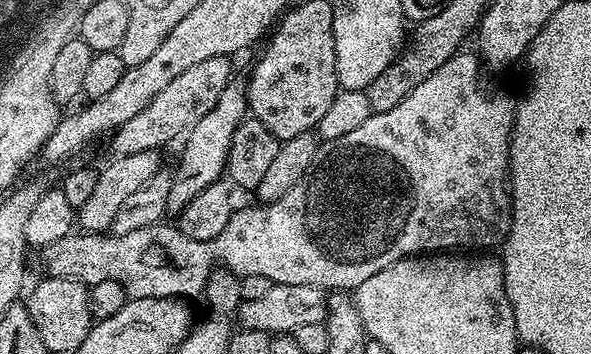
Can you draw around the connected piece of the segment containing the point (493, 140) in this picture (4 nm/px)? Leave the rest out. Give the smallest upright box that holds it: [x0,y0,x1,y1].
[46,50,515,301]

